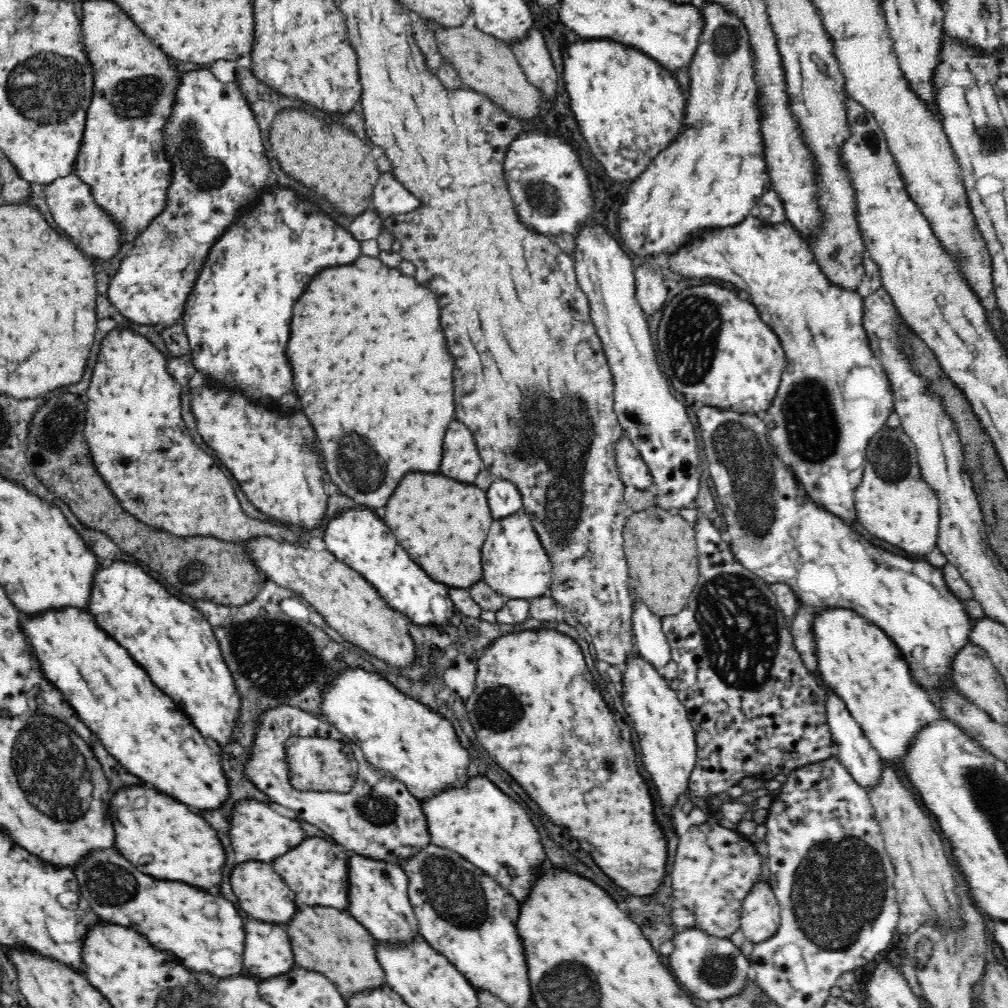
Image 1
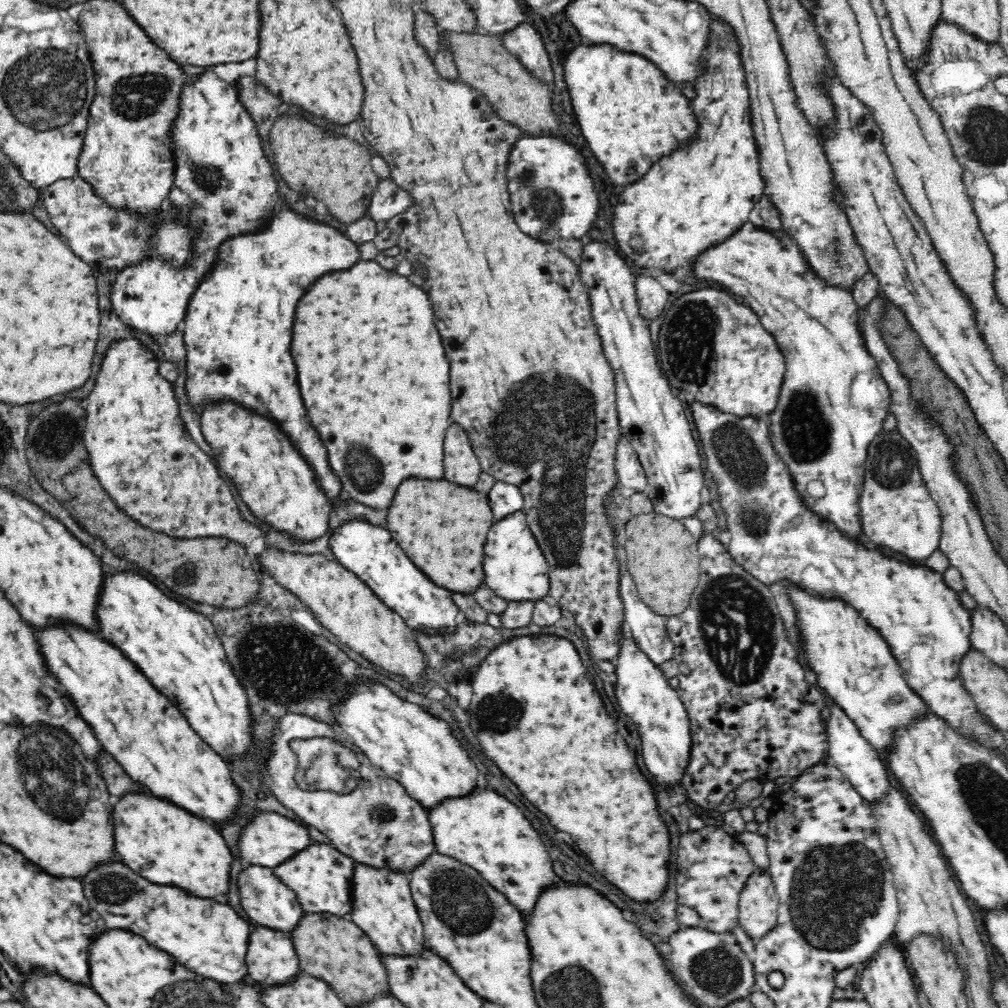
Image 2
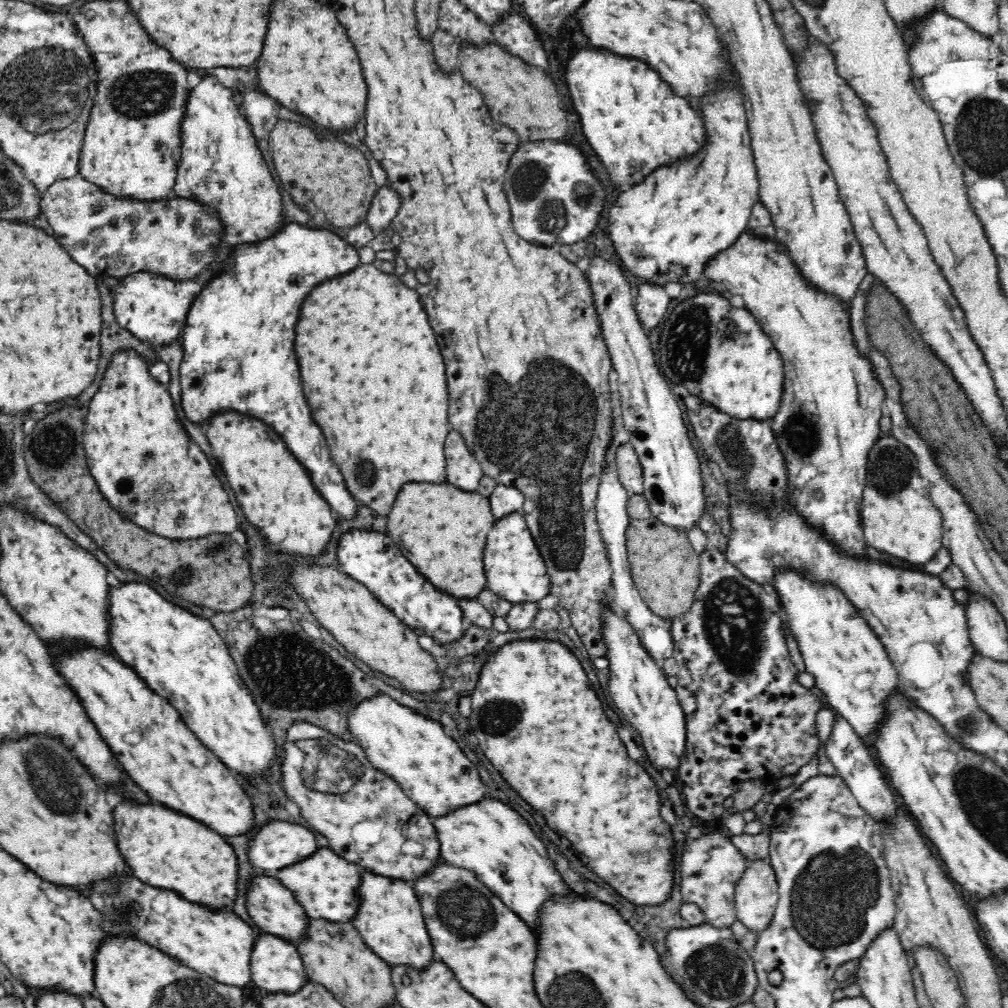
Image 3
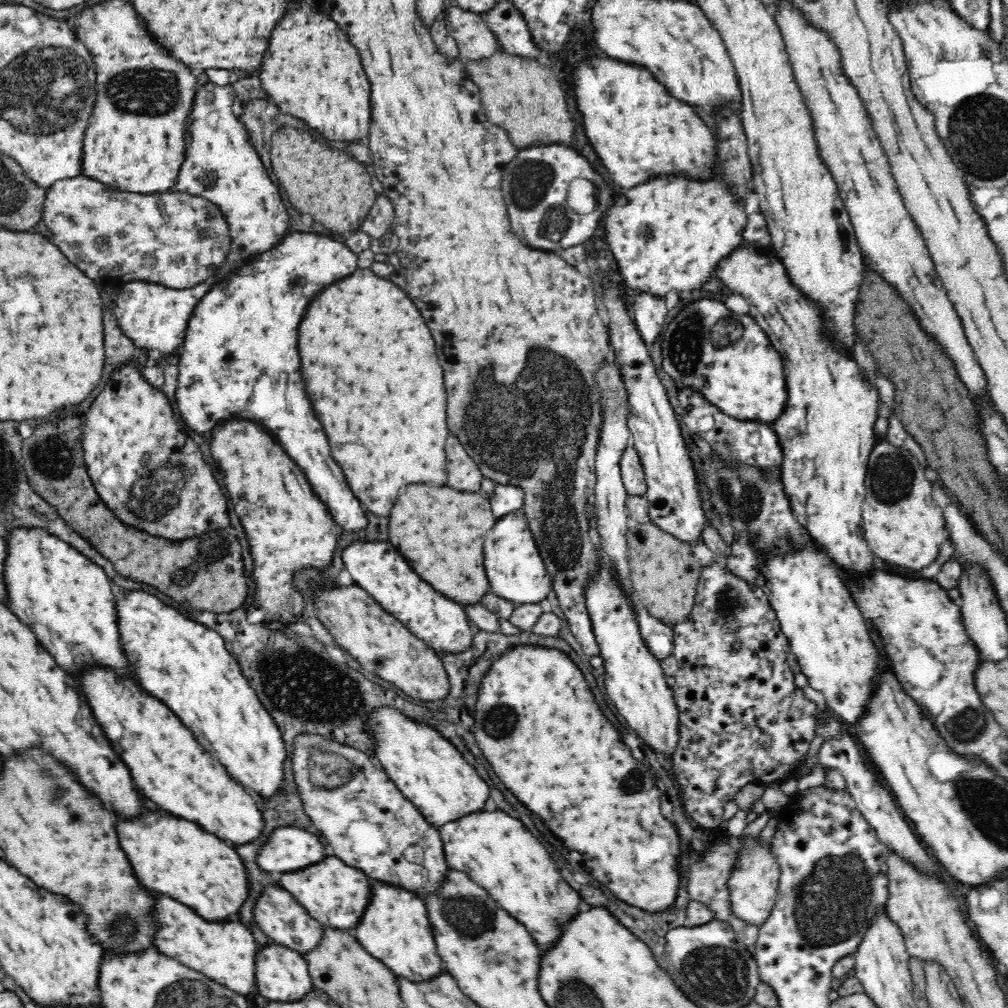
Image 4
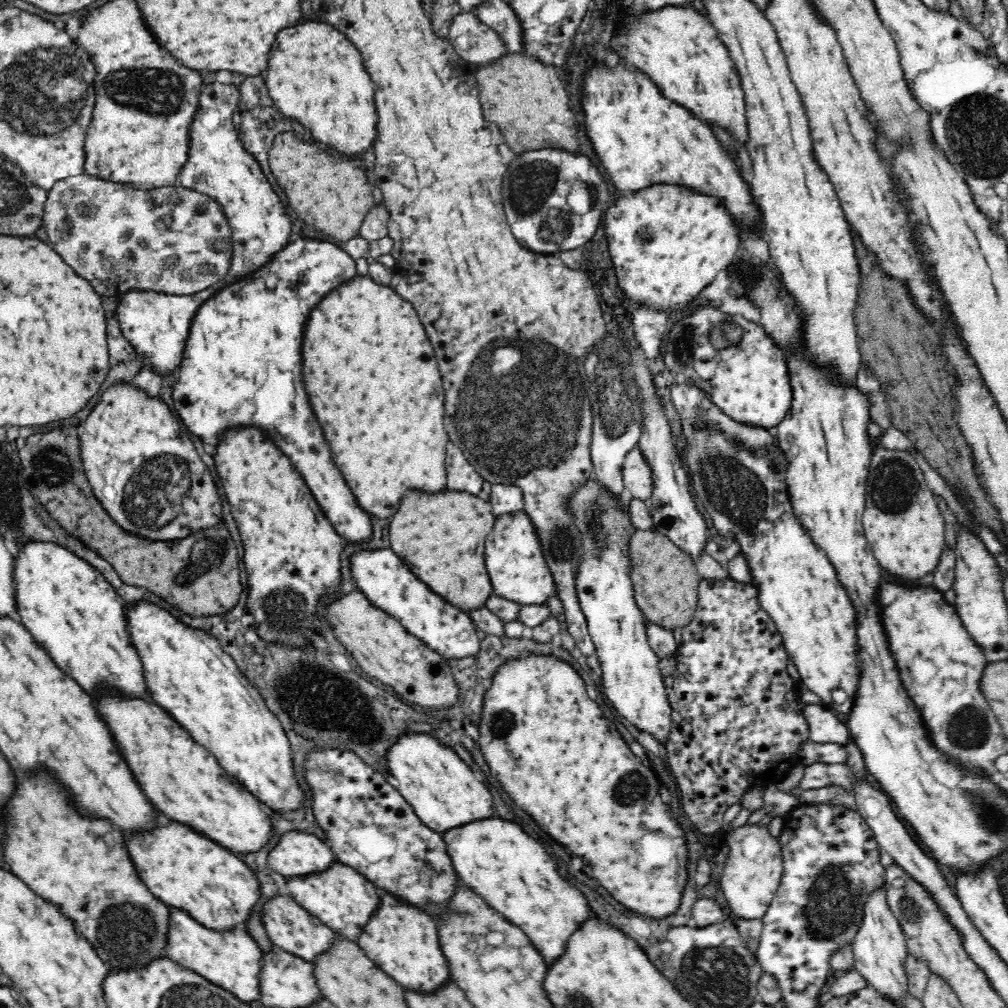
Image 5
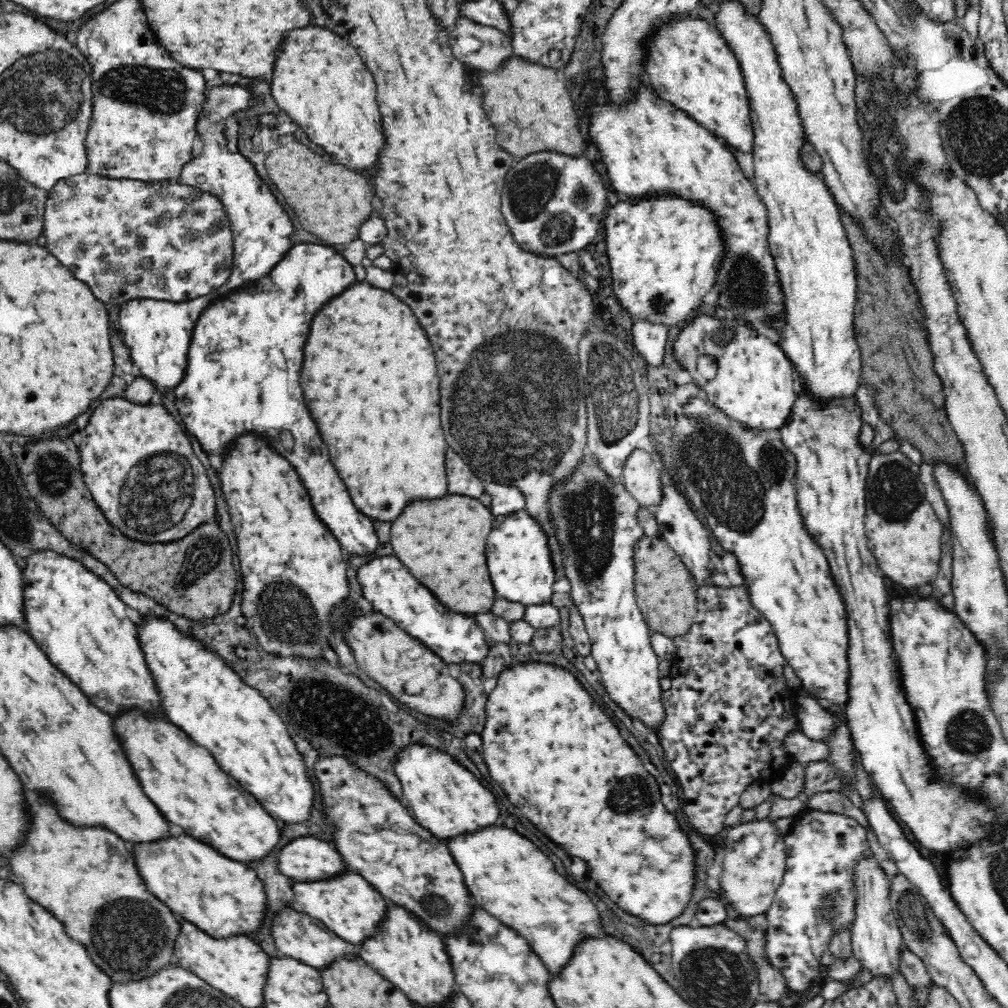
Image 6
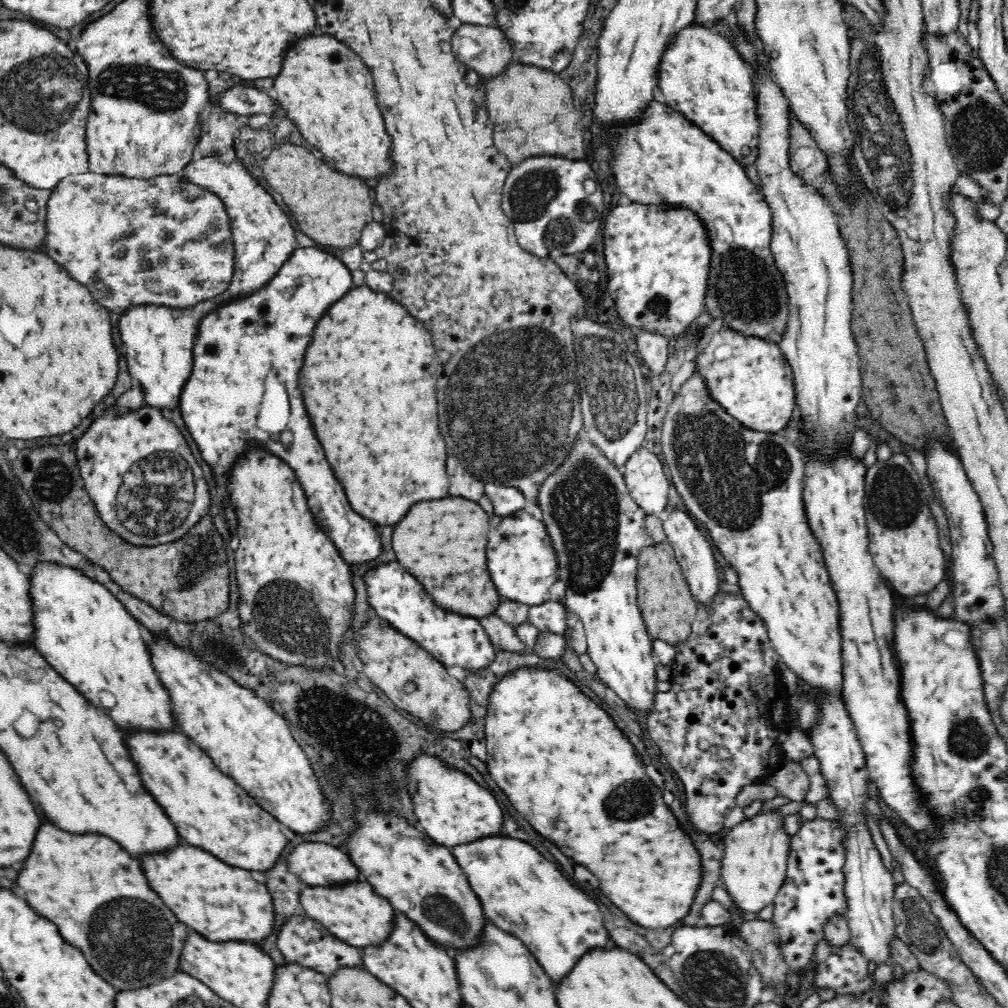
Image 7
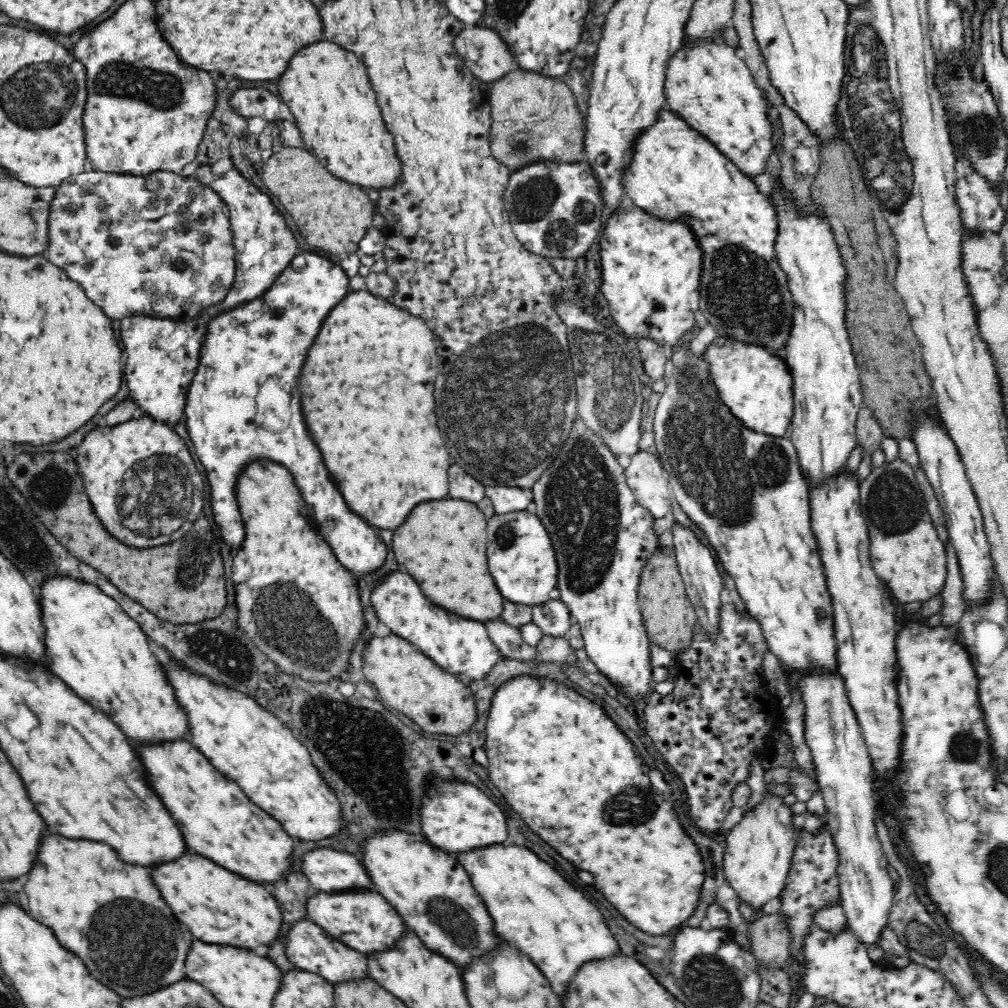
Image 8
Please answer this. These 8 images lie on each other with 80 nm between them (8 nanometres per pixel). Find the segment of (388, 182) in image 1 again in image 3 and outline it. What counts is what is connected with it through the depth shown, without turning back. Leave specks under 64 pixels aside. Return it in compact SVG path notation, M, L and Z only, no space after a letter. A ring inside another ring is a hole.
M386 185L380 186L372 199L366 222L370 223L372 230L377 233L389 226L389 222L400 212L401 206L402 195L396 189Z

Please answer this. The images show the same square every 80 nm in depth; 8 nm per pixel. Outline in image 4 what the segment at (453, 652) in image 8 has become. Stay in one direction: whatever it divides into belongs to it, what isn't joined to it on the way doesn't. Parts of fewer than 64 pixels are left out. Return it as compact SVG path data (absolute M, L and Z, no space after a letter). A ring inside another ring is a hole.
M354 540L344 548L342 562L346 566L345 569L352 575L354 583L366 589L384 609L392 613L417 638L430 640L432 644L430 648L436 650L436 653L466 652L471 647L475 629L467 619L463 605L454 602L451 598L446 598L444 594L436 592L428 582L424 582L412 570L412 566L398 554L398 550L392 546L392 542L388 542L388 540L374 540L374 542L372 540Z

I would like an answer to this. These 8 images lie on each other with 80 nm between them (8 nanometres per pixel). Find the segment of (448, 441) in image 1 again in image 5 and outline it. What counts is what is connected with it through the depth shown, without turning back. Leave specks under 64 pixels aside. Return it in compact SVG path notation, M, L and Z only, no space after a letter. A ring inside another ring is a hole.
M448 442L446 458L448 458L448 488L478 494L482 488L482 476L466 460L462 450L454 442Z

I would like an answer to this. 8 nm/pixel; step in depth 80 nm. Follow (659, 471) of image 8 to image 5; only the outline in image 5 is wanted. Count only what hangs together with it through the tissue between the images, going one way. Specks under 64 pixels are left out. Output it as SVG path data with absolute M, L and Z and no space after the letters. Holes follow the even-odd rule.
M638 446L626 454L622 470L623 485L630 490L633 497L646 500L652 492L652 481L649 478L649 466L641 456Z

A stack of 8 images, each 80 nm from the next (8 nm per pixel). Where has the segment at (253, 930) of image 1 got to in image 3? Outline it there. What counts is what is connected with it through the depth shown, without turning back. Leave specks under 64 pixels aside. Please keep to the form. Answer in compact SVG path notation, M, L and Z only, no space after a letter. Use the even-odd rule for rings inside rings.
M258 931L253 940L249 958L251 983L257 991L297 991L309 980L303 969L303 960L297 951L297 946L292 941L280 937L280 935Z

